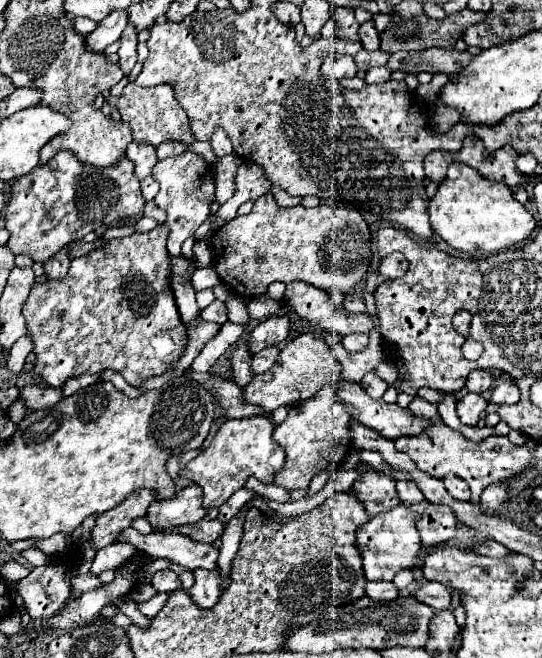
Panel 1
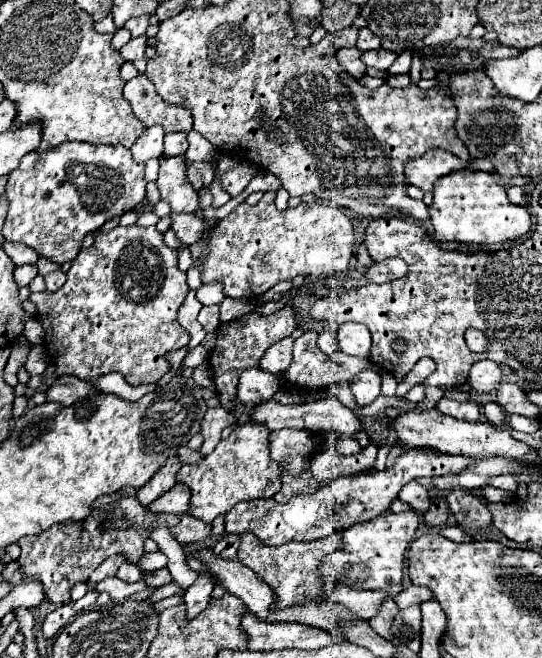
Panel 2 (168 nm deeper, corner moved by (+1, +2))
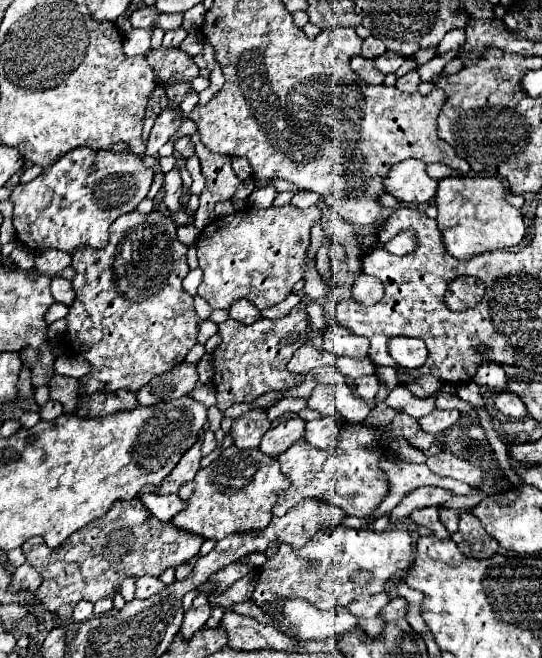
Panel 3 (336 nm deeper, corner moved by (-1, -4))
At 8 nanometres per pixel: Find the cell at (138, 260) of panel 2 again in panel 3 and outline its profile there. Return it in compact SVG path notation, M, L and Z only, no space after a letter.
M133 211L131 215L123 215L123 219L117 219L113 225L111 225L111 231L109 231L109 243L105 249L91 249L91 247L79 247L75 253L73 253L73 263L71 267L75 267L77 271L77 277L73 279L73 291L75 291L75 301L69 305L69 313L65 317L67 321L67 327L65 327L65 333L63 333L63 343L67 345L69 351L73 353L79 353L87 363L89 363L89 373L83 375L79 379L79 393L87 393L91 395L91 391L119 391L119 389L127 389L127 391L137 391L141 389L143 385L147 385L153 377L157 375L163 375L167 371L171 371L173 367L181 365L185 361L185 355L191 351L191 347L197 343L197 313L193 309L193 297L183 289L181 285L181 279L187 275L189 267L187 267L187 247L183 243L177 241L177 227L169 221L169 215L167 213L159 213L159 211L151 211L149 215L141 215L139 211Z

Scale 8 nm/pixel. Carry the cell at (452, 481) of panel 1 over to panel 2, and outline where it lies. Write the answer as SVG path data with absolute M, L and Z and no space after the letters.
M453 489L447 495L447 505L455 517L455 521L465 529L489 529L491 513L483 501L479 501L473 493L463 489Z

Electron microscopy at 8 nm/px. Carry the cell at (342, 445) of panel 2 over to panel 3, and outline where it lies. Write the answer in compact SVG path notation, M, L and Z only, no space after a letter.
M381 457L379 459L379 469L387 475L391 487L389 487L389 493L383 499L383 503L371 515L373 519L389 513L407 493L411 493L417 487L443 487L453 491L455 495L473 496L477 494L477 490L468 484L431 473L425 463L413 465L413 463L403 463L399 459L393 459L393 457Z

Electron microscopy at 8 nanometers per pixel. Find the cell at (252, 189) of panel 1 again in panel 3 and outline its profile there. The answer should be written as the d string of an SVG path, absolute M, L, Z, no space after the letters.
M203 143L195 145L195 155L201 161L201 171L207 177L207 185L199 195L199 209L195 213L195 227L202 231L213 219L217 201L227 201L235 195L241 179L231 169L231 157L207 151Z

